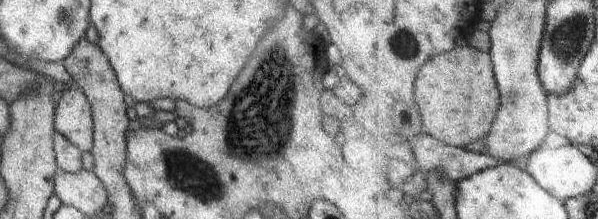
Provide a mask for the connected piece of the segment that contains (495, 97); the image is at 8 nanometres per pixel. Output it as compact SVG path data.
M469 44L436 55L420 73L416 91L416 105L419 110L422 107L426 133L450 146L486 141L503 103L491 53L478 51Z

